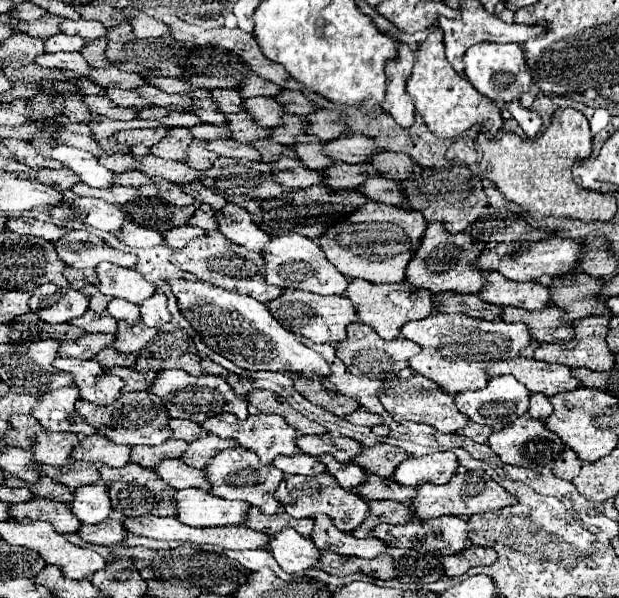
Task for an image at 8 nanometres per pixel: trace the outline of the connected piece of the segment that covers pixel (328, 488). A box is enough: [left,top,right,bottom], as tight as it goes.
[275,473,371,533]

